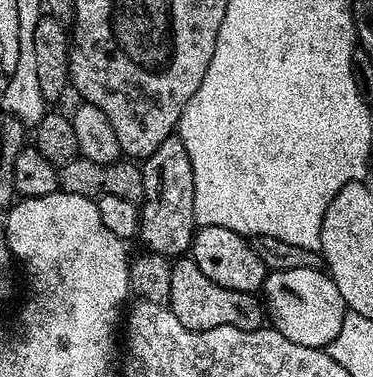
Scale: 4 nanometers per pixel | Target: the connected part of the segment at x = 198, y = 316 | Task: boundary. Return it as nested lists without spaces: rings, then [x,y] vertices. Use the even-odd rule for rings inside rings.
[[[191,257],[178,258],[170,271],[171,295],[168,308],[175,313],[179,325],[189,331],[206,331],[220,327],[258,331],[260,327],[266,326],[266,304],[254,292],[223,289],[223,285],[215,285],[215,281],[205,276],[203,269],[199,269],[199,265],[195,265]]]

